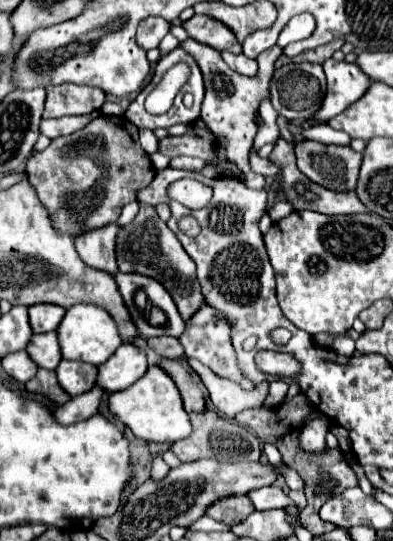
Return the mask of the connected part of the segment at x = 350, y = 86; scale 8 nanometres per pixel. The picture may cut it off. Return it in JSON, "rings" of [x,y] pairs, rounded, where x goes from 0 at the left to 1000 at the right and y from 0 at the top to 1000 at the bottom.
{"rings":[[[832,109],[822,128],[832,139],[832,172],[827,190],[817,194],[817,209],[802,213],[807,224],[847,220],[908,183],[919,183],[919,176],[929,176],[944,157],[939,139],[929,139],[908,116]]]}

